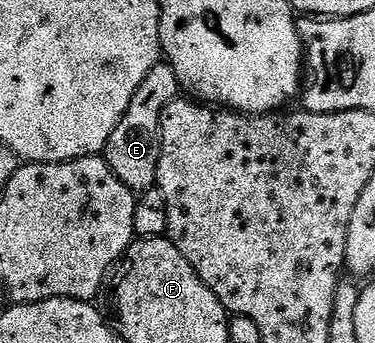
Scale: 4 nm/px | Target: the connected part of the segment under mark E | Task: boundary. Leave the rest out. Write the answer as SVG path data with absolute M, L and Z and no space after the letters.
M158 63L148 70L148 78L140 82L140 90L132 98L124 118L120 118L120 126L112 130L112 138L108 138L104 158L108 166L135 194L147 192L158 182L160 166L160 150L162 149L162 111L179 95L180 85L170 65Z

